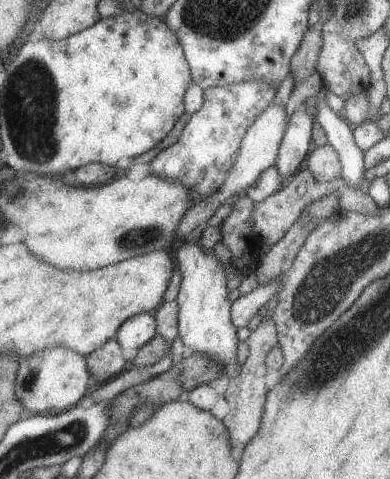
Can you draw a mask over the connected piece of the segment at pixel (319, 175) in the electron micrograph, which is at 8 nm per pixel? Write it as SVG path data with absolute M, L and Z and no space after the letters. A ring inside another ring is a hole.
M327 144L321 147L312 146L302 166L309 170L311 177L317 183L331 181L340 176L337 154Z

